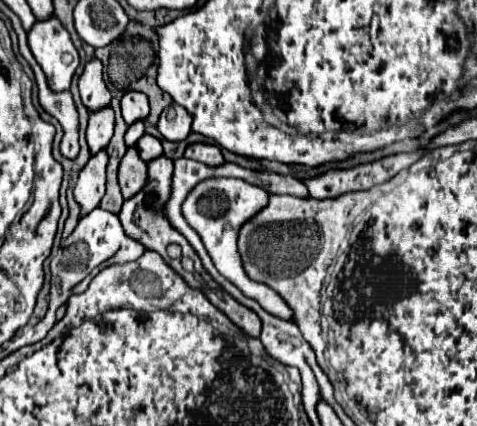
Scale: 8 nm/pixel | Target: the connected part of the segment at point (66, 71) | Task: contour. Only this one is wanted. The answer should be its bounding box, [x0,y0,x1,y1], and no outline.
[29,16,79,90]

